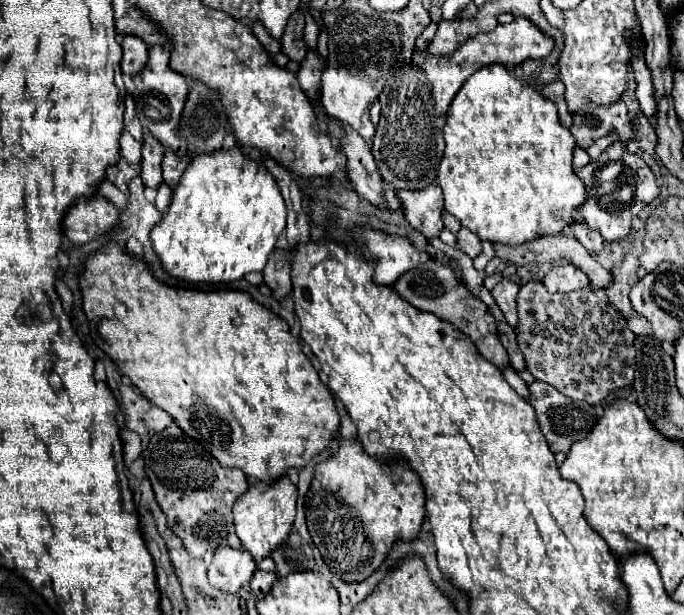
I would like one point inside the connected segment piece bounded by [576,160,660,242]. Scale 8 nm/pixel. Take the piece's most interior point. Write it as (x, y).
(613, 220)

